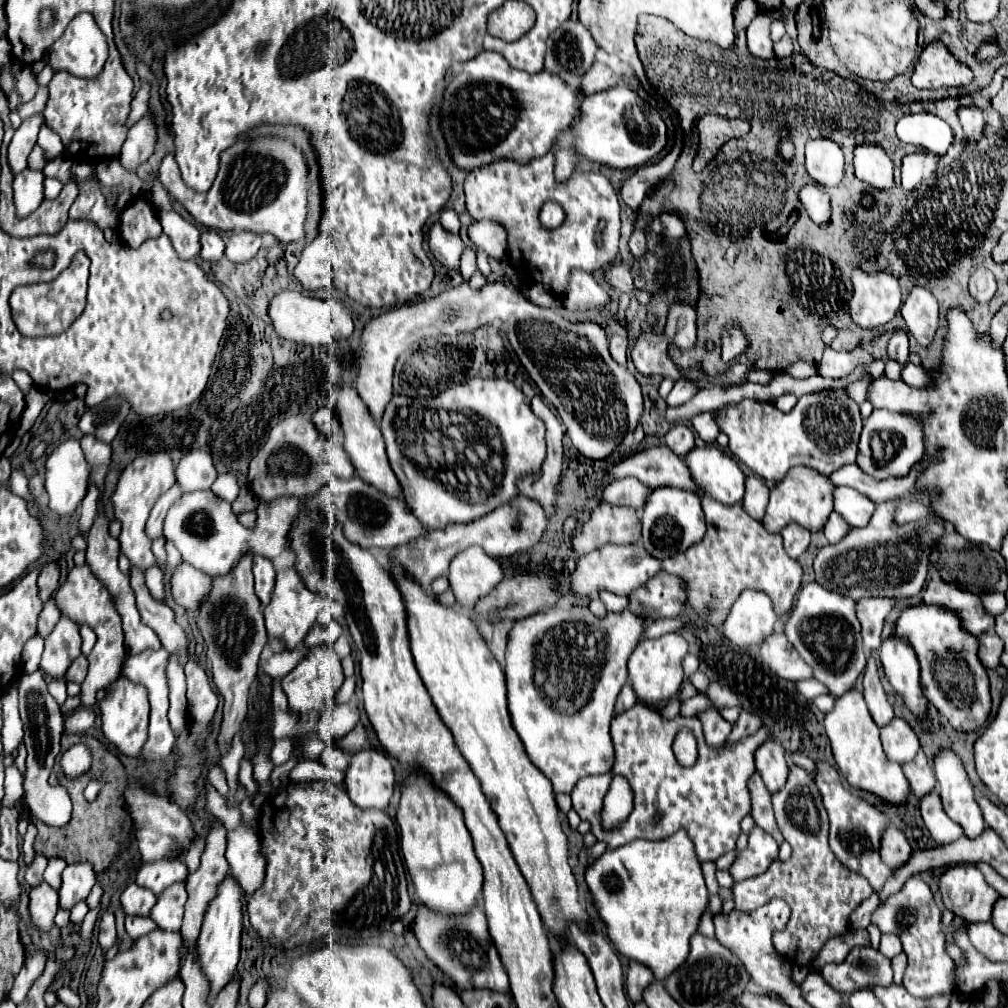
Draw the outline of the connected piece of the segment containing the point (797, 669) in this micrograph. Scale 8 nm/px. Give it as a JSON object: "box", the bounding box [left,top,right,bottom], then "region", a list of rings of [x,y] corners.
{"box":[759,633,813,681],"region":[[[773,633],[769,639],[765,639],[765,643],[759,647],[759,655],[771,667],[771,671],[783,679],[789,681],[813,679],[813,669],[805,665],[797,649],[789,645],[783,633]]]}

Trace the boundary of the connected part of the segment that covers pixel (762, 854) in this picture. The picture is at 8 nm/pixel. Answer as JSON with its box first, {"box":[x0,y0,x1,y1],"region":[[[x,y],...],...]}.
{"box":[729,827,779,883],"region":[[[753,827],[753,831],[749,833],[747,849],[737,855],[737,859],[729,867],[729,873],[733,875],[735,883],[757,877],[769,868],[778,854],[779,845],[773,837],[769,837],[769,833],[765,833],[763,829]]]}

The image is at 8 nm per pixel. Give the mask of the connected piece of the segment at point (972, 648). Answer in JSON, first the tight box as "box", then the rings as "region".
{"box":[893,605,991,731],"region":[[[939,605],[907,607],[895,621],[893,635],[909,641],[921,663],[921,679],[925,697],[949,721],[955,731],[977,731],[991,713],[989,677],[977,657],[977,639],[961,629],[955,613]]]}

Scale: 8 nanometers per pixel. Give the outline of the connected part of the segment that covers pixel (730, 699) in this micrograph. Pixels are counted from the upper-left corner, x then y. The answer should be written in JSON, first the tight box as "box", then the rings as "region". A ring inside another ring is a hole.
{"box":[703,681,739,709],"region":[[[715,681],[709,683],[709,687],[703,691],[703,695],[711,701],[711,705],[713,705],[715,709],[739,705],[739,699],[735,697],[735,693],[731,693],[727,687],[721,687],[721,685],[715,683]]]}

